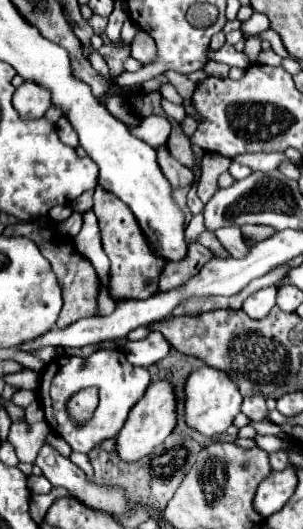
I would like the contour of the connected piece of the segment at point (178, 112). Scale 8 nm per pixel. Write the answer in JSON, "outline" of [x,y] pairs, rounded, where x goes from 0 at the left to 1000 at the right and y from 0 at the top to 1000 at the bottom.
{"outline":[[[535,191],[541,195],[541,210],[548,210],[548,217],[554,221],[568,221],[574,229],[587,229],[587,233],[601,233],[607,225],[614,225],[614,214],[607,214],[607,202],[601,198],[574,198],[574,195],[561,195],[561,191]]]}

